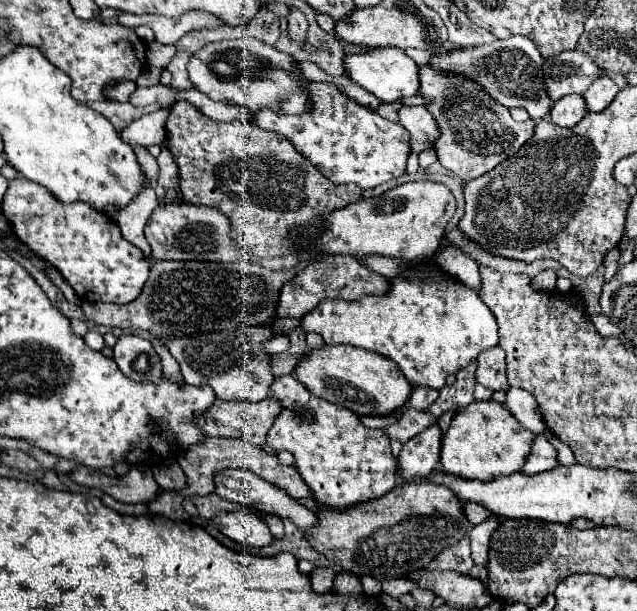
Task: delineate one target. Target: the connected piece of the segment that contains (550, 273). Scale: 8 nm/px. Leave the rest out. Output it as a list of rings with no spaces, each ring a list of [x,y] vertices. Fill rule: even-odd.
[[[544,270],[540,272],[532,282],[534,282],[534,288],[536,290],[556,290],[554,284],[556,284],[556,272],[554,270]]]

